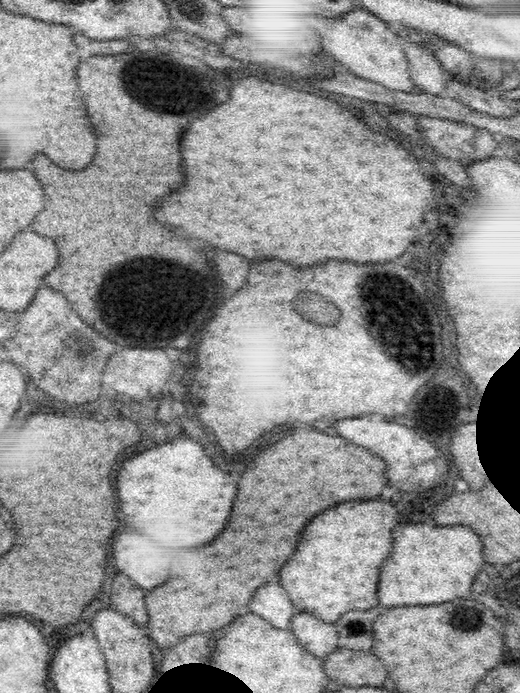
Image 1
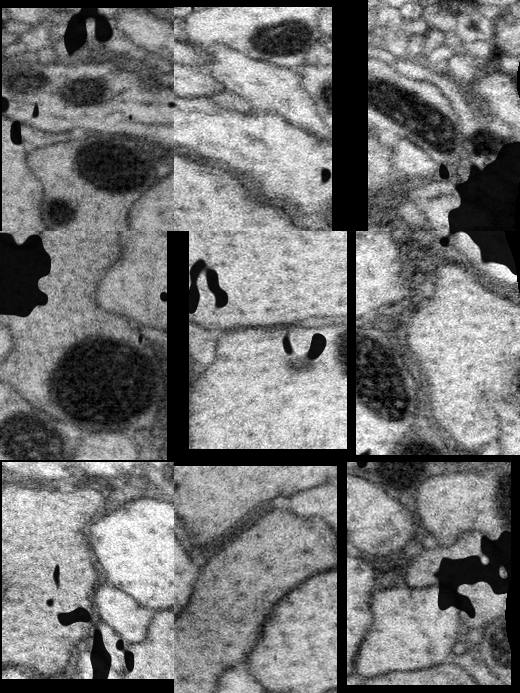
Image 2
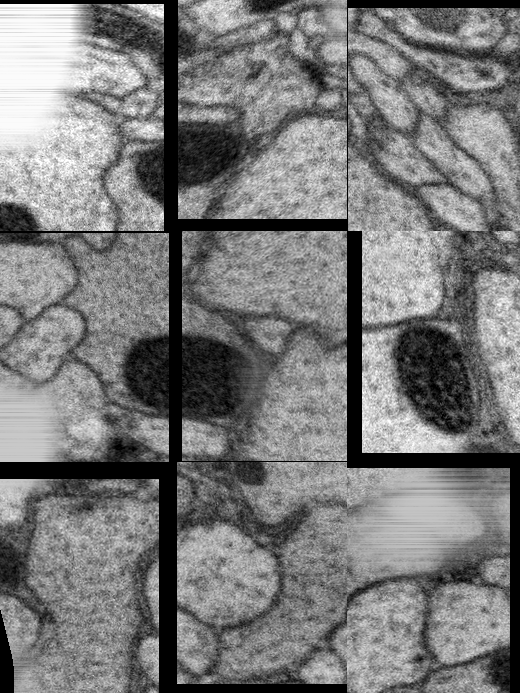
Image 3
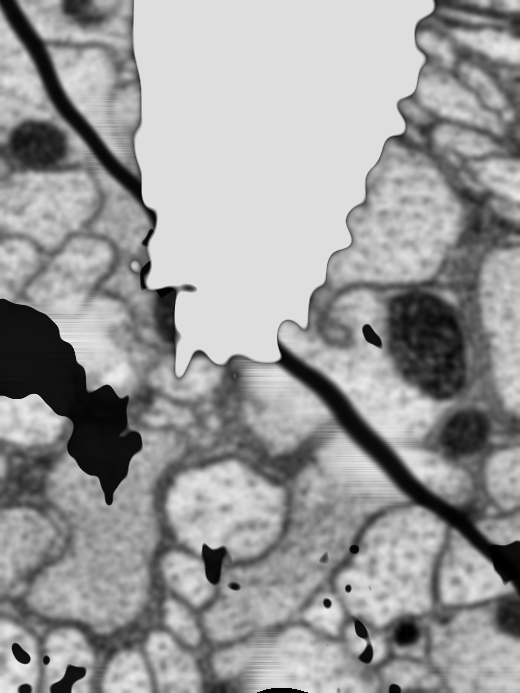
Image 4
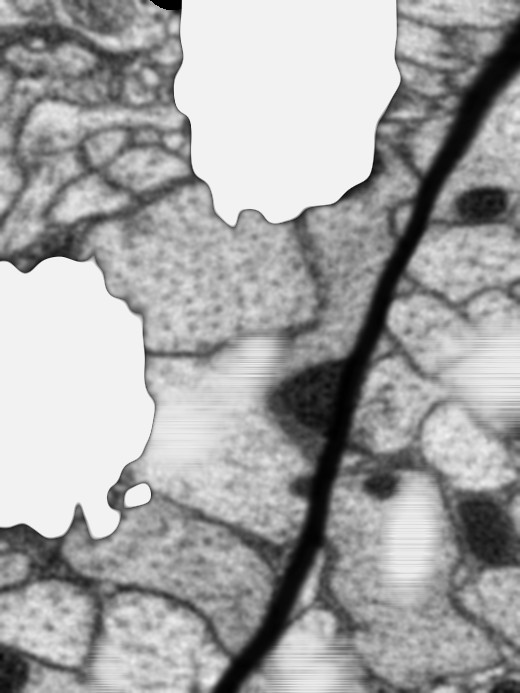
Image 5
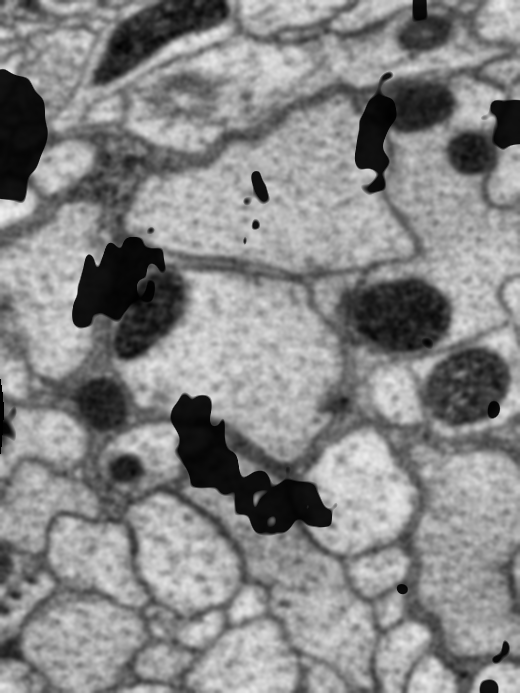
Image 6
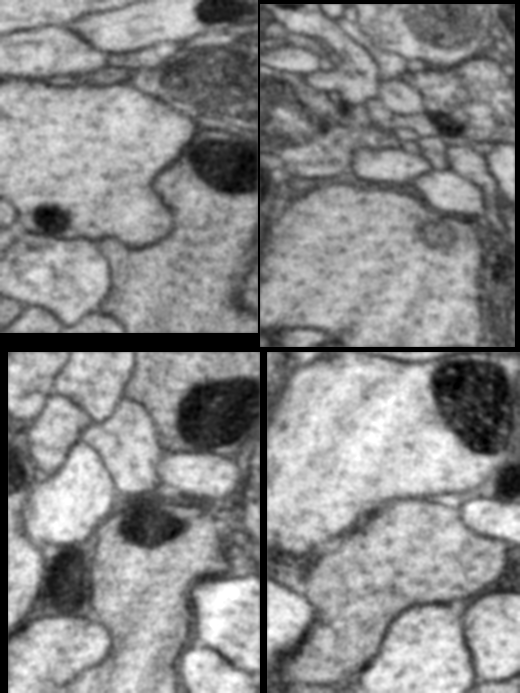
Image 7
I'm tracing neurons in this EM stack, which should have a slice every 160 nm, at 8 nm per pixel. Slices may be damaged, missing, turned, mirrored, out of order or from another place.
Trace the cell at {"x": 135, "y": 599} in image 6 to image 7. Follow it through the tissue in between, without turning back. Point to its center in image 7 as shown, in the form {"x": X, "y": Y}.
{"x": 507, "y": 634}

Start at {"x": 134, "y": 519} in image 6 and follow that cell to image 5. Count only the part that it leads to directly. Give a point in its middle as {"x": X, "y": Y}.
{"x": 165, "y": 664}

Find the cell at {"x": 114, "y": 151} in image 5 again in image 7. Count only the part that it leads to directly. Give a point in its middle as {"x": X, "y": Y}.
{"x": 464, "y": 162}

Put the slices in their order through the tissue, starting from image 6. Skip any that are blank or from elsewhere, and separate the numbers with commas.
6, 2, 1, 4, 3, 5, 7

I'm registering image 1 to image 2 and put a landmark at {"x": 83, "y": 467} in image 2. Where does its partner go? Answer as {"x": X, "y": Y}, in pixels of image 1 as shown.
{"x": 112, "y": 389}

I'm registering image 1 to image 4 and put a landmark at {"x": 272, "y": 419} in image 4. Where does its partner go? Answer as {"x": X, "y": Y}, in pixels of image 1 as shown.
{"x": 220, "y": 420}

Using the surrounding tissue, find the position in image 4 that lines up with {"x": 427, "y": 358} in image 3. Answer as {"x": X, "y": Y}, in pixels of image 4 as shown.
{"x": 425, "y": 324}

